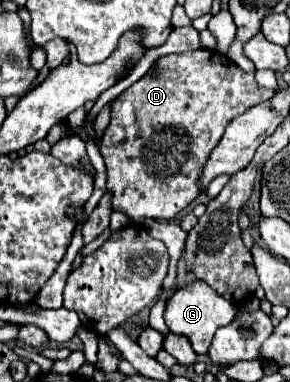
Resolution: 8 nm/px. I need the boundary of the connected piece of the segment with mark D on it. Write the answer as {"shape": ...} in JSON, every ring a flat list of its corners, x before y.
{"shape":[[209,49,165,55,155,61,155,75,145,73,111,105,111,123,101,141,101,153,107,165,107,189,113,193,113,209,127,213,133,221,173,219,199,195,199,175,209,153,219,145,231,119,249,107,273,97,273,91,261,89,251,73,243,73,225,55]]}

